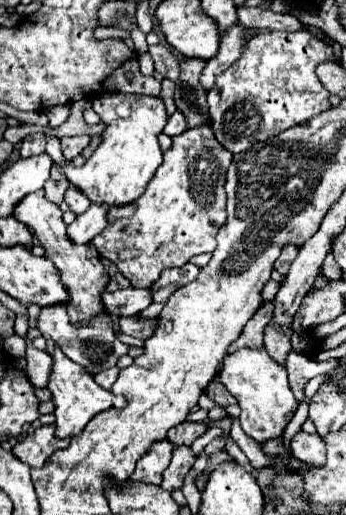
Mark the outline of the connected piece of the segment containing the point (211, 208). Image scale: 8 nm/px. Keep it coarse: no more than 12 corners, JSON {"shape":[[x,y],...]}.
{"shape":[[175,136],[89,244],[135,288],[213,252],[233,154]]}

